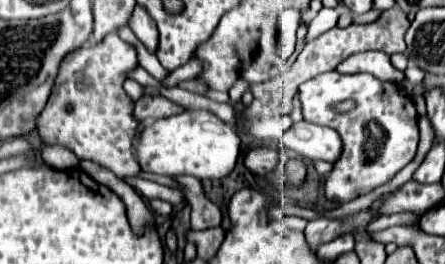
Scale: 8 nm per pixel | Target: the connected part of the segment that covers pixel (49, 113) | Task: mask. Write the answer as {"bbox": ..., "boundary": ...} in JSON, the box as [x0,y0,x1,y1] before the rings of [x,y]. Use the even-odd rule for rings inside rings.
{"bbox":[38,34,140,178],"boundary":[[[108,34],[100,44],[82,46],[68,54],[62,62],[48,104],[38,118],[42,142],[62,144],[80,160],[92,160],[110,168],[118,178],[136,176],[140,166],[132,154],[132,138],[138,120],[132,118],[132,100],[122,88],[126,72],[136,66],[136,50],[116,34]]]}

